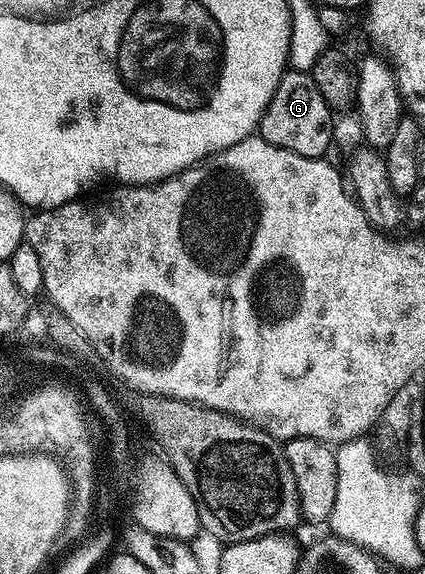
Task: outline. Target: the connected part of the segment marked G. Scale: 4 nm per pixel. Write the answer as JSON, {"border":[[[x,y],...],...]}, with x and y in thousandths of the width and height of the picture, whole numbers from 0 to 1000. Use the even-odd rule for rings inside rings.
{"border":[[[675,124],[666,127],[621,193],[605,230],[635,253],[675,260],[696,270],[758,277],[786,253],[788,209],[788,199],[762,166],[753,166],[736,132],[720,124]]]}

